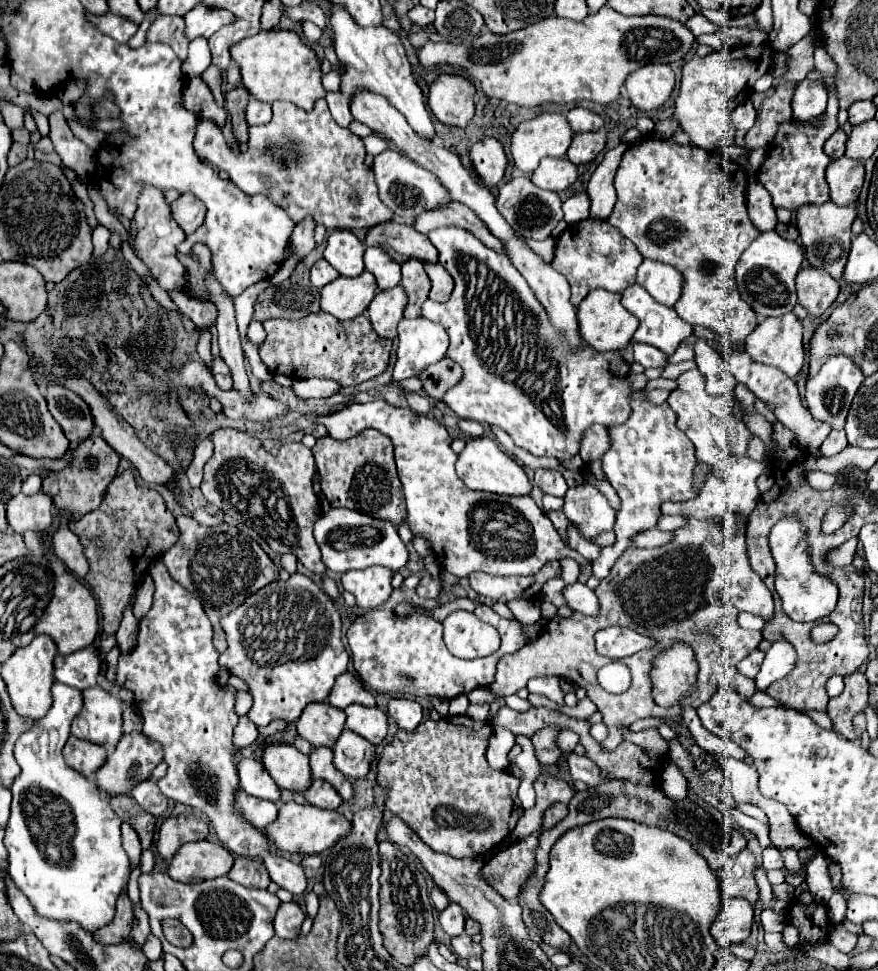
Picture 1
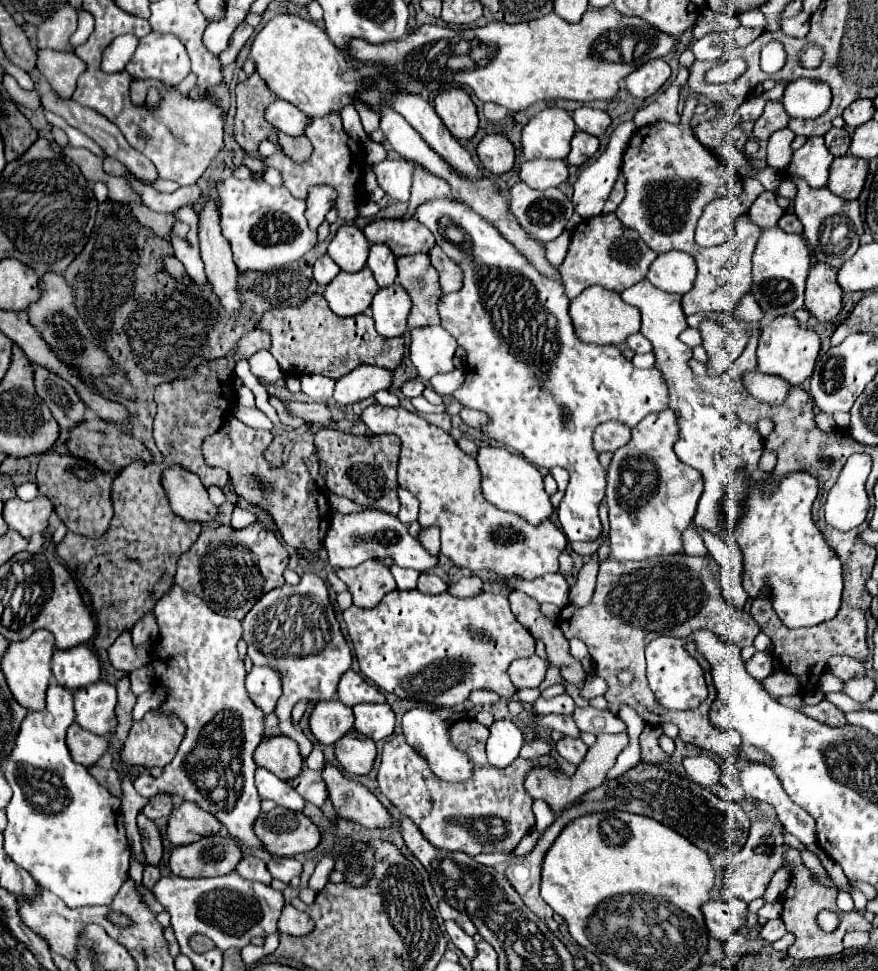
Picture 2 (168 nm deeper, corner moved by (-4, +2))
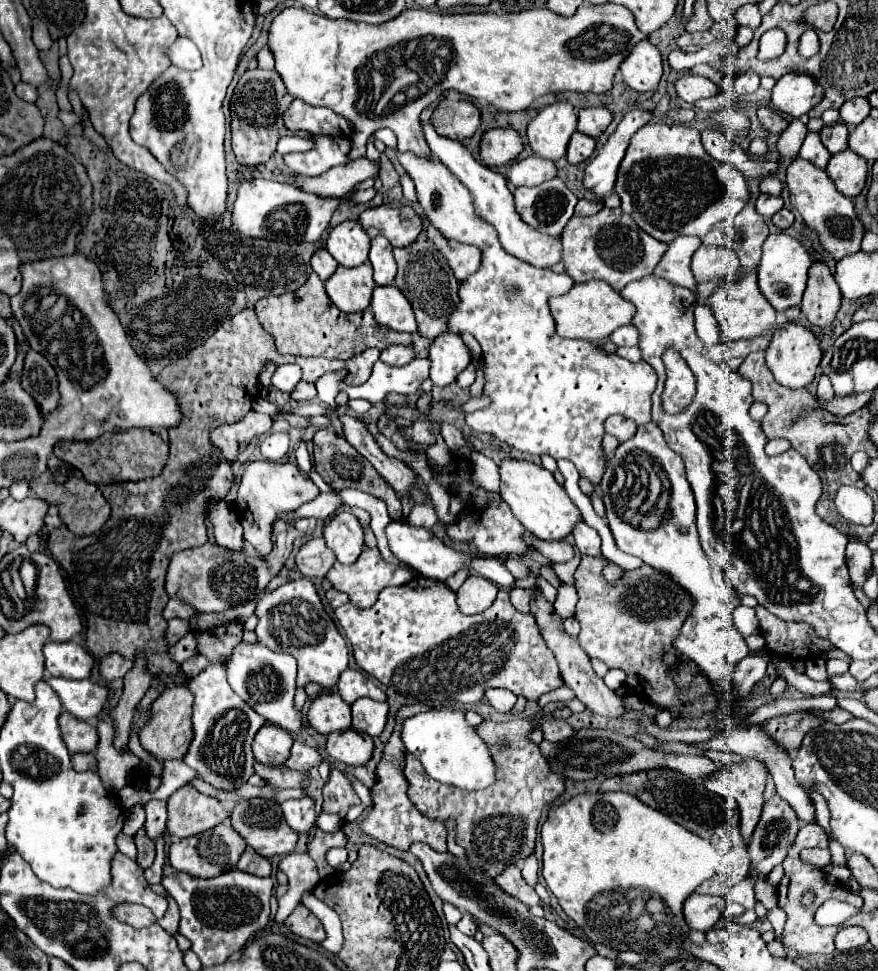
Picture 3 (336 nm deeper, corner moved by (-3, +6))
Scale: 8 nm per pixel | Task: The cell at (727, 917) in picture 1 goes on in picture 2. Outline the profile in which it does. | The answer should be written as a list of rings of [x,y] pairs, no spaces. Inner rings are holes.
[[[739,898],[733,900],[709,900],[701,908],[707,934],[715,940],[727,940],[733,932],[737,932],[747,918],[747,904]]]

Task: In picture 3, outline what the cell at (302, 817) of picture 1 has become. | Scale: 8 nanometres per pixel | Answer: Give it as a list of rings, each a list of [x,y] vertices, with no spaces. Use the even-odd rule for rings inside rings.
[[[252,798],[252,800],[238,800],[232,810],[232,828],[240,832],[240,836],[246,840],[248,846],[252,846],[260,856],[272,858],[272,856],[286,856],[296,848],[298,832],[294,832],[288,822],[284,820],[280,804],[274,804],[264,798]]]

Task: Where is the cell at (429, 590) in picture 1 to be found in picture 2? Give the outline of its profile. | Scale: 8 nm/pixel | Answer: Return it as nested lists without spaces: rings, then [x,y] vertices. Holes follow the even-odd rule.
[[[421,574],[417,590],[425,592],[425,594],[441,594],[443,590],[447,590],[447,584],[435,574]]]

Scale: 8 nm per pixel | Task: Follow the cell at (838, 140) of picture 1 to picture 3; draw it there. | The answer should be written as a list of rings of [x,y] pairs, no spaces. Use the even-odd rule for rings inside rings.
[[[844,122],[824,126],[820,130],[820,138],[822,144],[830,150],[830,154],[838,154],[848,148],[848,126]]]

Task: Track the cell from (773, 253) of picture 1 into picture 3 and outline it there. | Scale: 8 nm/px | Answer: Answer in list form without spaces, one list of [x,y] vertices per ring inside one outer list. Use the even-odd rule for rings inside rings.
[[[770,234],[762,246],[762,262],[758,266],[758,286],[764,298],[774,306],[776,312],[784,312],[792,306],[798,306],[806,288],[808,268],[812,266],[812,256],[808,250],[790,234]]]

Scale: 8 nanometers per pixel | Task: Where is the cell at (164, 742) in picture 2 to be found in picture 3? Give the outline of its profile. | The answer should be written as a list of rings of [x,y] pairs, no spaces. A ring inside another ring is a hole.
[[[170,686],[166,688],[150,706],[150,720],[140,730],[140,744],[158,760],[176,760],[186,754],[190,746],[190,712],[192,712],[192,696],[186,686]]]

